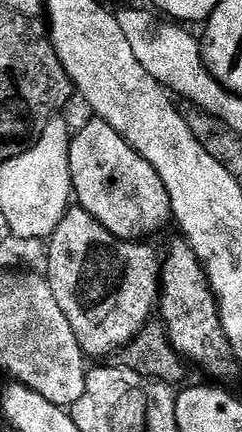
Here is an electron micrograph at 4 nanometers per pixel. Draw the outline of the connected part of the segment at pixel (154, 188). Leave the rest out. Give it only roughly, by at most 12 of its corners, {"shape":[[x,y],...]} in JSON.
{"shape":[[108,122],[73,133],[77,207],[145,241],[171,223],[160,174]]}

